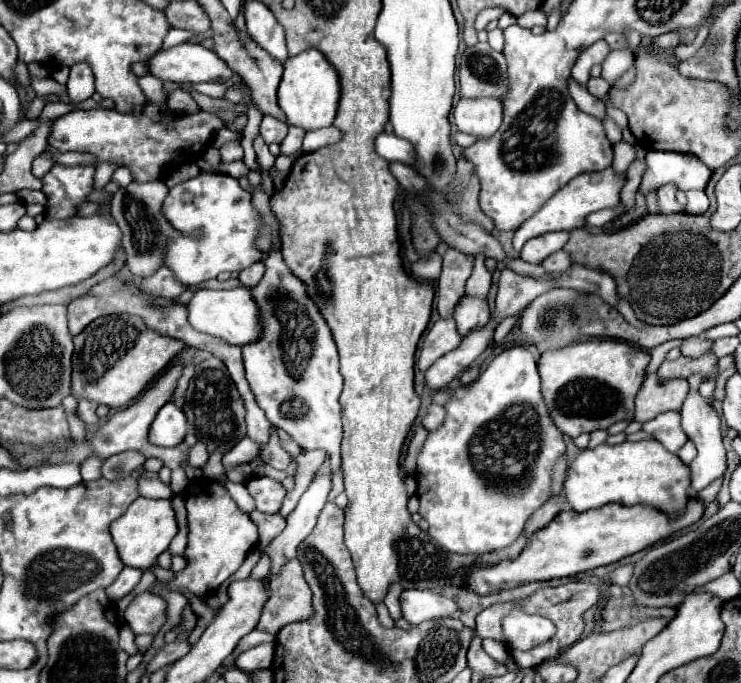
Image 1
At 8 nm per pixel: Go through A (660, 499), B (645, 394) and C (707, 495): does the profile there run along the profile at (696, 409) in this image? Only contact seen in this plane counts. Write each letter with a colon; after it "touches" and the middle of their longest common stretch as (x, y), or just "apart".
A: touches (689, 479)
B: touches (686, 396)
C: touches (709, 484)

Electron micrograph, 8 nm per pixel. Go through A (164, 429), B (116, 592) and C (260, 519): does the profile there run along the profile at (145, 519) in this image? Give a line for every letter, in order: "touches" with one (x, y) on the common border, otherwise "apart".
A: apart
B: touches (134, 567)
C: apart

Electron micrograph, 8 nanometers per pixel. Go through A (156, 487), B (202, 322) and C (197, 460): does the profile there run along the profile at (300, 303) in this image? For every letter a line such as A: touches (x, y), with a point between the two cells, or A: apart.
A: apart
B: touches (258, 315)
C: apart

